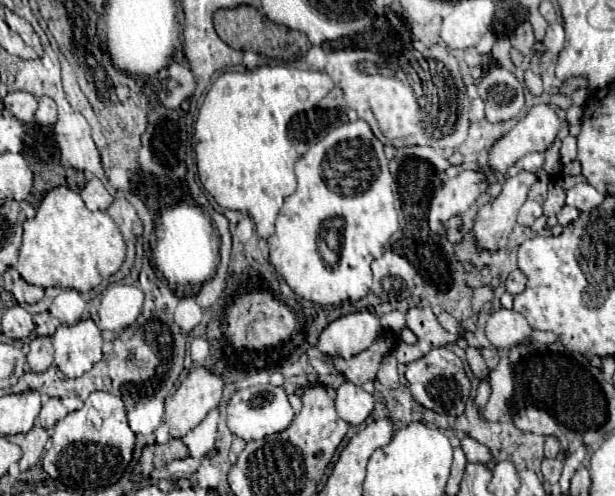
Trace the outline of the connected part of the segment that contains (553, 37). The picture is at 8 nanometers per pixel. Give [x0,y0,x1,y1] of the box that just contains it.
[543,23,565,55]

